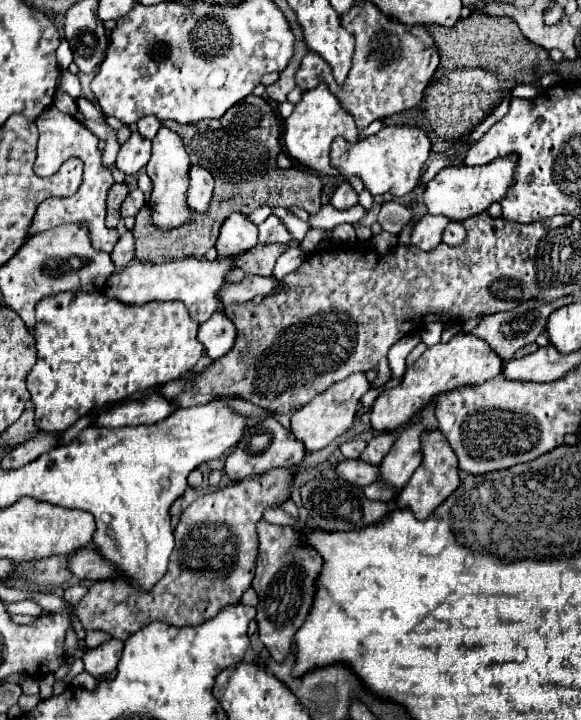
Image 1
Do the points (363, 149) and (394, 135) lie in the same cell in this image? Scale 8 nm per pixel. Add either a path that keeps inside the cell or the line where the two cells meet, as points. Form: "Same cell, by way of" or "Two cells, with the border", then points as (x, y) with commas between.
Same cell, by way of (383, 146)

